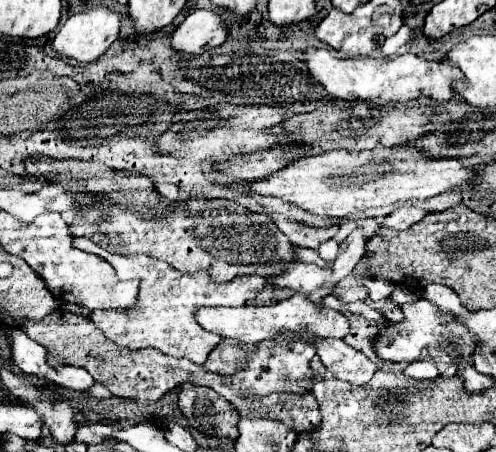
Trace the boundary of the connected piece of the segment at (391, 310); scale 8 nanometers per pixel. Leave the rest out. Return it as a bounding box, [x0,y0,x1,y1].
[381,304,403,322]

